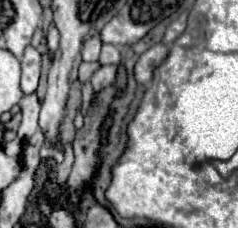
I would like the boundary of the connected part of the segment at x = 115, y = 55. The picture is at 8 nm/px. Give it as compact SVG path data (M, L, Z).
M104 44L102 46L102 54L100 54L100 64L120 64L120 50L118 46L112 44Z

